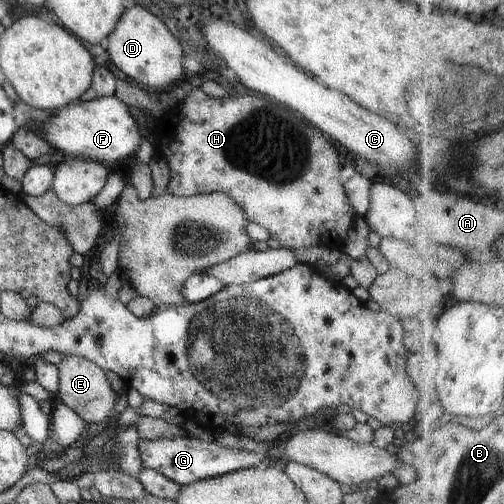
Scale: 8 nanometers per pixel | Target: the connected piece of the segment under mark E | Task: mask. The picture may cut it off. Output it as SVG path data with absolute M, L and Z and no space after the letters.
M64 355L56 367L58 368L58 387L54 394L54 401L74 410L87 425L112 418L115 392L111 390L111 384L105 378L102 368L86 358L75 355Z

